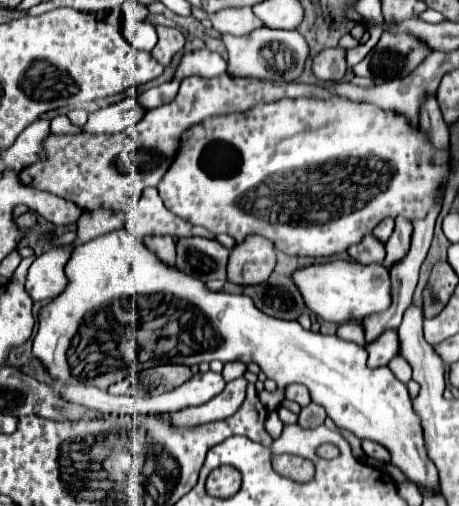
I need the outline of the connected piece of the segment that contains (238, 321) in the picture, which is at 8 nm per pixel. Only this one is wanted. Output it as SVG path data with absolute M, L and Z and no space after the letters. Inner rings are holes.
M115 230L99 236L97 240L77 246L65 266L65 274L65 290L39 310L39 330L33 340L33 356L43 364L45 372L53 380L61 384L85 384L107 390L113 380L113 364L121 364L121 358L115 356L113 334L127 334L127 326L137 326L135 330L143 332L145 324L161 324L161 328L157 328L151 336L155 338L155 344L159 342L161 346L165 346L165 356L161 356L165 358L165 362L177 362L185 366L213 360L221 360L223 364L231 360L243 360L245 364L257 362L267 378L275 380L279 386L273 392L264 389L259 393L262 404L269 411L276 410L281 405L284 400L283 390L287 384L303 384L307 386L311 400L327 410L329 418L337 424L337 428L349 430L361 440L369 438L385 444L385 448L389 448L391 452L391 462L399 466L413 482L425 484L433 490L439 488L437 468L427 458L421 424L411 408L407 384L397 380L387 366L369 368L367 350L363 346L341 340L337 336L325 336L321 332L305 330L299 322L267 316L255 308L249 296L209 292L205 284L193 280L193 276L187 276L177 268L165 268L165 264L161 264L161 260L157 260L141 240L125 230ZM171 320L173 324L177 324L177 330L171 330ZM77 334L81 334L81 340L73 342Z

